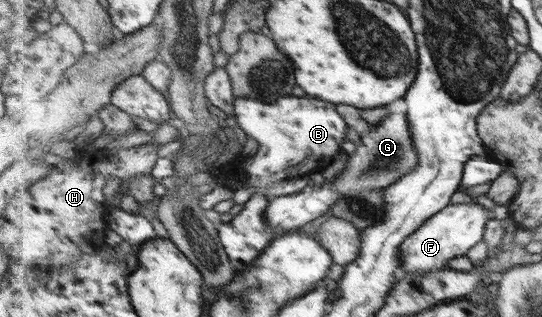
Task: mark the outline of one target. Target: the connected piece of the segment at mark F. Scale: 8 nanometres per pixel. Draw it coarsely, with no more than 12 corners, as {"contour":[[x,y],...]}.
{"contour":[[451,204],[402,245],[403,274],[450,269],[507,206]]}

